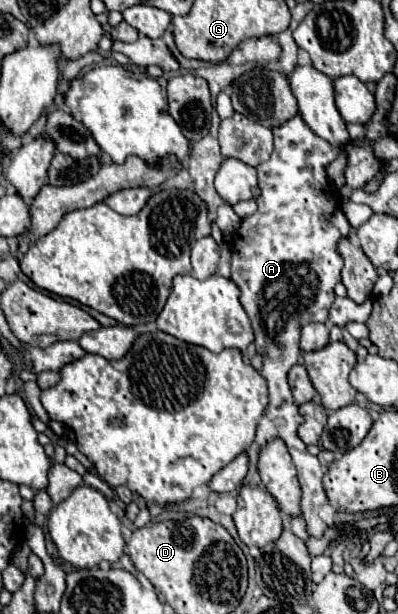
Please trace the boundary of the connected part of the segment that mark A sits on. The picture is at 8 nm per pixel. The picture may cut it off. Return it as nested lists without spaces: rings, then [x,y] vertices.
[[[293,117],[275,127],[273,135],[275,149],[269,161],[257,167],[261,187],[257,211],[243,219],[233,237],[231,279],[241,291],[239,299],[251,319],[255,347],[263,357],[261,375],[269,385],[269,407],[265,415],[281,421],[279,437],[295,461],[303,489],[301,513],[307,521],[307,531],[311,537],[321,537],[327,529],[319,519],[319,507],[327,497],[321,483],[321,463],[307,451],[307,445],[297,433],[303,415],[287,385],[287,373],[299,363],[299,333],[303,325],[329,321],[329,309],[337,297],[333,289],[341,281],[339,273],[343,267],[337,241],[351,231],[351,225],[341,211],[339,191],[327,181],[327,167],[337,157],[339,147],[319,139],[301,117]]]

